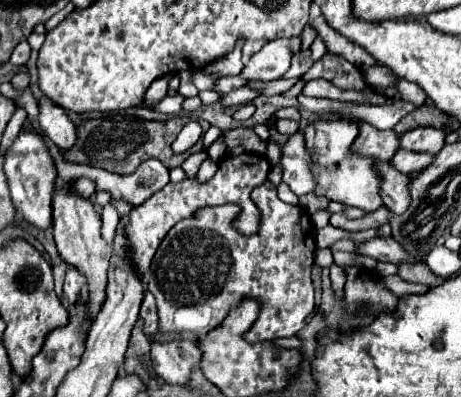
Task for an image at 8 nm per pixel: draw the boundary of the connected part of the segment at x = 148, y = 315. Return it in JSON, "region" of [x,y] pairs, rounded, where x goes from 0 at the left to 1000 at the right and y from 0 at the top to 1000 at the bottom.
{"region":[[[315,736],[315,756],[306,766],[306,801],[315,811],[315,841],[328,851],[341,841],[341,821],[345,821],[345,806],[341,806],[341,771],[336,771],[336,751],[328,736]]]}

